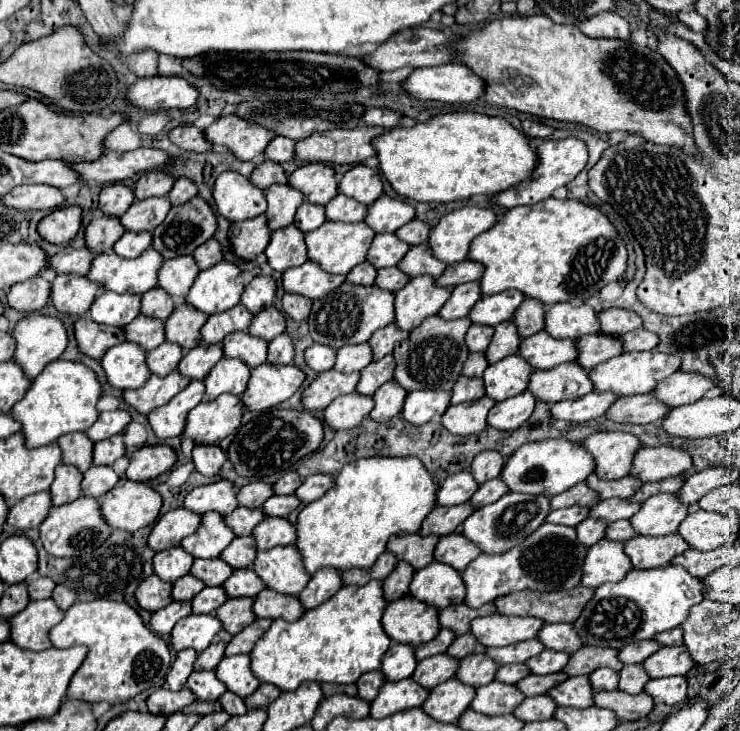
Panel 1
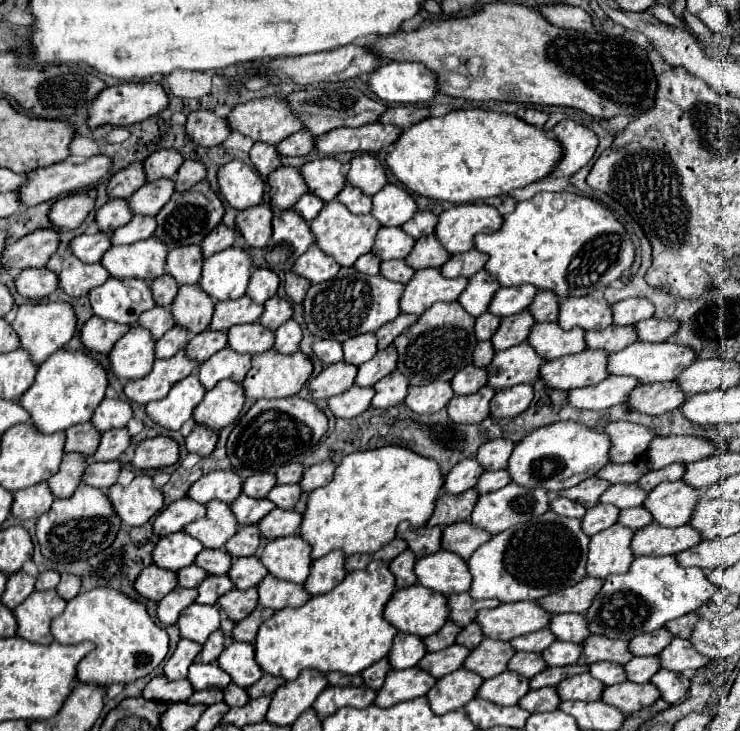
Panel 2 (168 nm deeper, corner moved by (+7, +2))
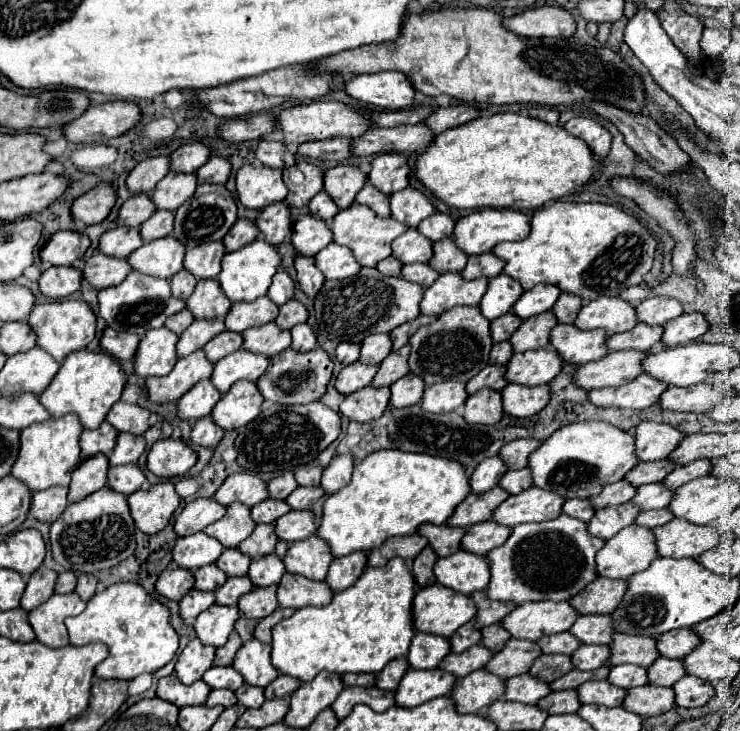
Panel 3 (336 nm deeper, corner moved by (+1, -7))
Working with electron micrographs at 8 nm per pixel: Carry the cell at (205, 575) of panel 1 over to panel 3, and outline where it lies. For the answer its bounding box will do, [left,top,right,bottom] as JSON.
[216,548,252,576]

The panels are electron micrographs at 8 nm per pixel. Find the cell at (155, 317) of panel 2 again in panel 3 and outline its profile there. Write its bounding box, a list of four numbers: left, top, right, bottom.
[166,310,194,334]

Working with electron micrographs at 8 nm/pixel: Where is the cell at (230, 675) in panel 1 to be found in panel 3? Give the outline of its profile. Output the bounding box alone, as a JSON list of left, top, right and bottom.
[234,640,280,688]

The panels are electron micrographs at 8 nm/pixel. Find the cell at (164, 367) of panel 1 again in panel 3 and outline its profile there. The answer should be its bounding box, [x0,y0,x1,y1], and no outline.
[176,320,224,358]

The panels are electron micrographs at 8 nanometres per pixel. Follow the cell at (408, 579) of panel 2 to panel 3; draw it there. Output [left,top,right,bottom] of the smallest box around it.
[412,548,438,586]

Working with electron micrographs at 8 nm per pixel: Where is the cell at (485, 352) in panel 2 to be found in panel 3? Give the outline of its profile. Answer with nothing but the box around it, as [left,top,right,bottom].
[490,340,512,364]

